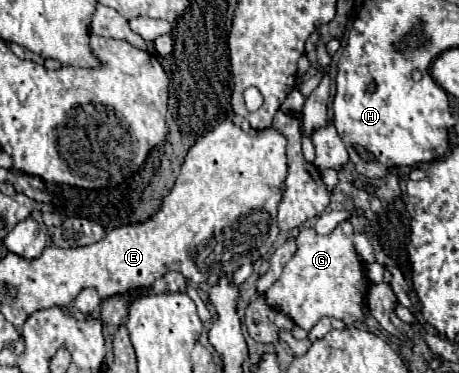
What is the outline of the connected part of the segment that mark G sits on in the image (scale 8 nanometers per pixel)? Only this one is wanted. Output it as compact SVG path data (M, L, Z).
M342 221L330 235L322 237L310 227L302 227L296 235L296 253L286 263L280 279L266 291L266 303L288 315L304 331L310 331L322 317L336 317L348 325L362 321L362 303L368 293L366 267L354 251L352 225Z

